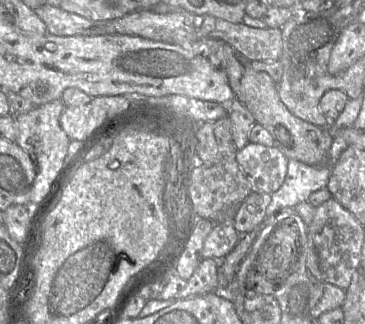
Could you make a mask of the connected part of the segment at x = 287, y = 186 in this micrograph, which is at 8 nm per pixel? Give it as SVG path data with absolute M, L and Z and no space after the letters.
M288 159L287 172L281 187L271 194L265 217L281 209L294 209L299 203L308 201L309 196L327 186L332 163L310 166L294 159Z

